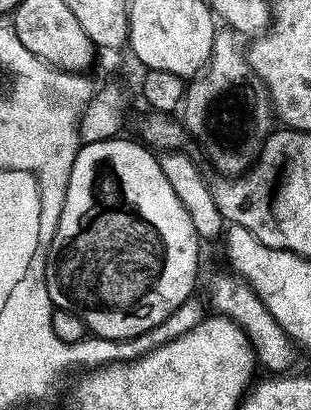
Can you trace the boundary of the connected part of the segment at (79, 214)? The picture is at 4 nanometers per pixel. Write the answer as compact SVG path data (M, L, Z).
M126 136L109 138L103 142L87 142L79 149L76 160L72 164L72 172L64 196L64 208L60 212L60 220L56 224L50 250L46 254L46 283L50 303L59 310L76 312L76 316L84 320L87 331L95 338L124 342L133 340L141 334L146 335L149 330L155 330L161 322L168 320L168 316L172 316L172 312L176 312L180 304L191 301L193 294L190 293L198 282L198 245L200 239L196 228L192 228L192 216L188 216L188 208L180 204L180 196L172 192L172 184L168 184L153 149L147 148L138 140L129 142Z

